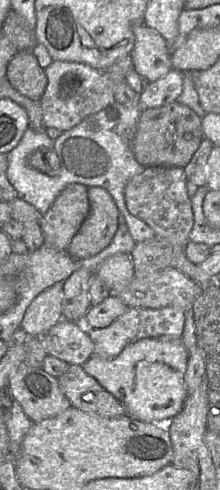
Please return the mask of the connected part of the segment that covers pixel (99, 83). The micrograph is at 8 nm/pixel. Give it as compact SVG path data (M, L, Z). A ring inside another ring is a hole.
M131 55L119 60L107 70L98 70L80 62L54 60L45 69L48 84L39 101L45 128L54 127L63 132L67 131L86 117L115 103L115 85L126 80L127 73L132 68Z

